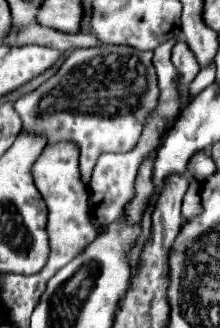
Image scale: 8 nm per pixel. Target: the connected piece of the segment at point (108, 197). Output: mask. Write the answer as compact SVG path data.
M176 38L169 39L165 44L161 44L157 50L155 50L155 56L153 56L153 66L157 70L157 78L159 78L159 88L161 88L161 96L159 96L159 106L155 108L155 112L149 116L147 124L145 124L145 130L143 130L143 136L139 138L137 146L127 152L127 154L103 154L95 168L93 168L93 178L91 178L91 184L89 184L89 206L91 206L91 224L99 230L99 232L105 232L107 230L107 224L115 222L121 218L123 214L123 208L125 204L133 198L133 184L135 184L135 176L137 176L137 168L141 164L141 160L153 152L159 144L159 136L165 128L165 122L171 120L173 116L177 116L179 108L181 108L181 102L179 102L179 92L177 92L177 86L175 86L175 80L177 80L177 70L171 62L171 49L176 43Z

